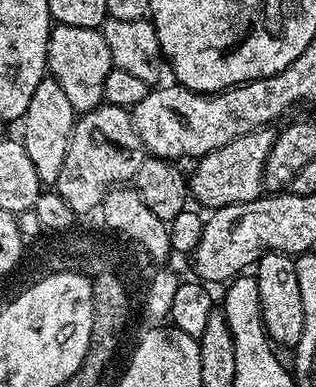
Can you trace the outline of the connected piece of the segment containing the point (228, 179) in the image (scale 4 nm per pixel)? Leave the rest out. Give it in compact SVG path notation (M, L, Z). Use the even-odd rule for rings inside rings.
M271 126L260 128L244 139L236 139L217 151L200 156L192 173L190 171L190 191L202 206L207 209L225 207L235 203L245 203L261 198L265 190L264 163L270 155L277 132ZM248 143L248 147L247 144Z

